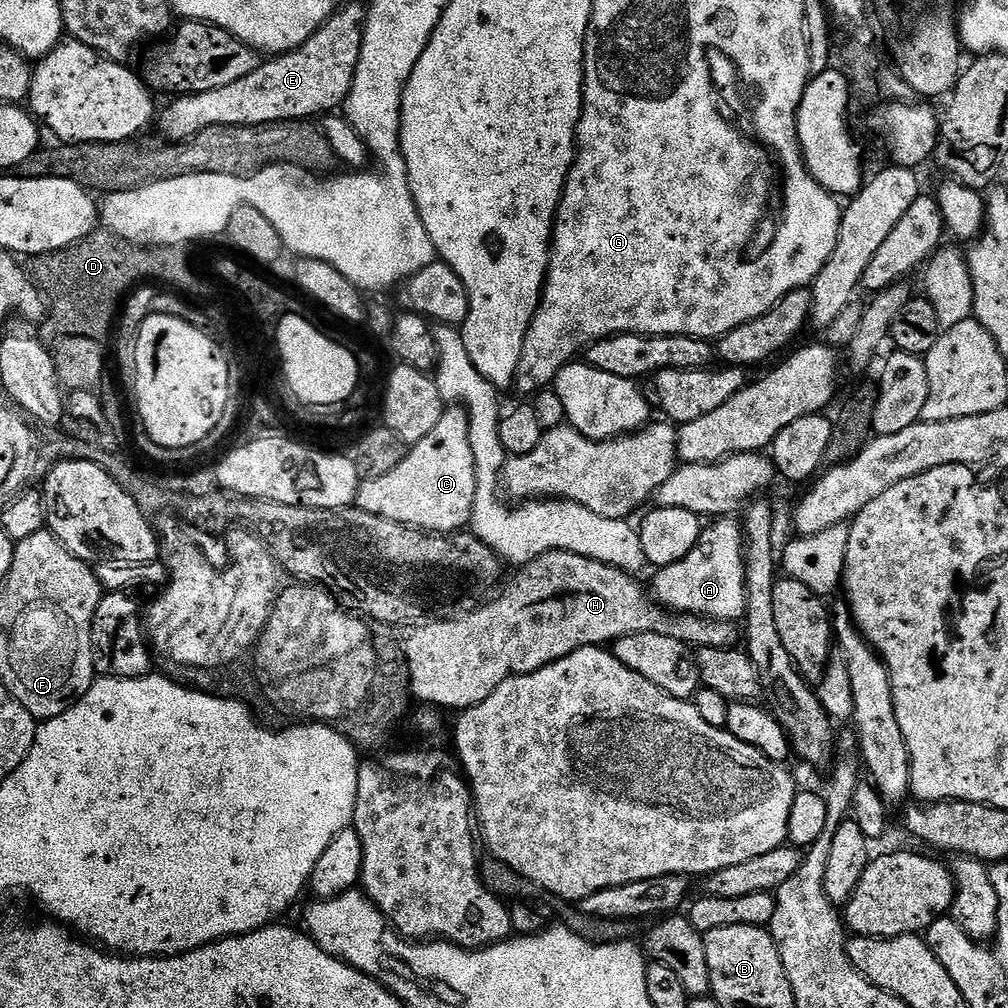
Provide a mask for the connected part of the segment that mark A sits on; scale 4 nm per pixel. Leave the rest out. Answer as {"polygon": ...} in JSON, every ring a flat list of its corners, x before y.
{"polygon":[[716,518,712,524,701,531,698,542,682,562,674,562,670,566,659,569,655,573,650,591,656,601,669,612,685,612,695,616,706,616,710,620,731,620,733,622,743,621,746,610,746,570,744,562,746,559,746,533,739,519]]}

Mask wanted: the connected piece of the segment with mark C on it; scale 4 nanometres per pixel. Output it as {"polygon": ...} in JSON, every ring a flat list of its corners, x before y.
{"polygon":[[445,407,442,418,422,442,411,445,402,462,390,474,382,474,377,480,361,480,356,491,355,507,382,518,406,525,407,528,419,528,421,532,443,532,451,534,469,527,474,506,474,453,470,451,468,422,463,407]]}

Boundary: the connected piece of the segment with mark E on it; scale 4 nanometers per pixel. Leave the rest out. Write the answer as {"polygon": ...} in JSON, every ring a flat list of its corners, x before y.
{"polygon":[[362,3,348,4,336,9,320,29,302,46,292,52,282,52,273,55,265,62,257,63,256,69,246,78,238,78,238,82,230,82,230,86,218,90,180,94,175,97,173,104,168,104,158,116,160,132,168,142,187,141,193,136,210,127,242,127,257,128,263,124,281,124,284,120,311,121,337,111,348,100,350,90,354,86,354,74,358,70,358,58,362,54,362,38,364,23,368,17,368,9]]}

